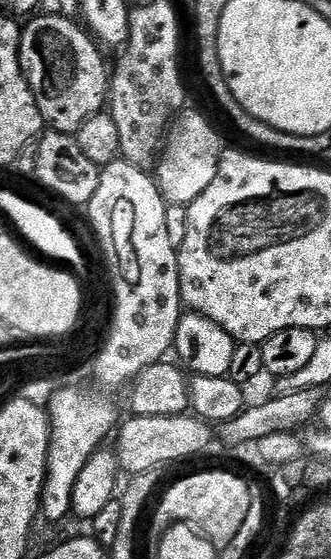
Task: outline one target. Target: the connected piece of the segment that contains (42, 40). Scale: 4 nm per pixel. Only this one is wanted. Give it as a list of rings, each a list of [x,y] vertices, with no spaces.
[[[31,16],[27,20],[31,21],[21,26],[20,63],[43,122],[55,133],[74,135],[88,118],[103,112],[110,73],[98,42],[77,20],[69,21],[67,17]]]

